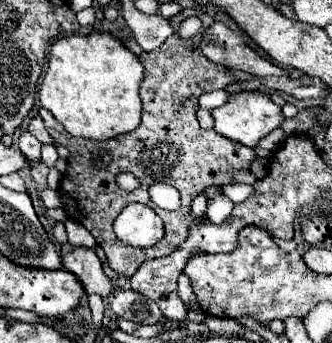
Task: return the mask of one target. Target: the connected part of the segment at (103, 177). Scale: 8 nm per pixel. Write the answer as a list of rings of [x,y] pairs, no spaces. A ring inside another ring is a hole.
[[[200,30],[192,38],[180,38],[178,34],[172,34],[158,50],[144,52],[140,56],[140,62],[144,64],[144,80],[140,84],[140,98],[144,108],[142,122],[136,130],[118,138],[110,138],[106,142],[76,138],[70,136],[64,128],[60,132],[50,132],[56,144],[66,146],[70,152],[68,168],[58,188],[68,218],[80,222],[96,238],[98,246],[108,256],[108,266],[126,278],[134,276],[146,260],[168,256],[170,252],[174,252],[174,248],[178,248],[178,244],[182,244],[182,240],[186,240],[190,224],[196,224],[196,218],[190,218],[190,204],[194,196],[214,184],[234,184],[232,174],[250,168],[254,160],[252,148],[246,148],[244,144],[232,144],[232,140],[218,136],[218,132],[214,130],[198,128],[198,98],[204,92],[226,88],[228,84],[236,82],[224,66],[216,66],[200,52],[202,32],[204,30]],[[126,170],[142,180],[142,186],[128,194],[116,186],[116,176]],[[154,182],[172,184],[180,192],[180,210],[166,212],[152,204],[148,186]],[[132,202],[150,206],[164,222],[166,234],[162,242],[152,248],[128,246],[124,242],[118,242],[116,234],[112,232],[112,222],[126,208],[126,204]]]

